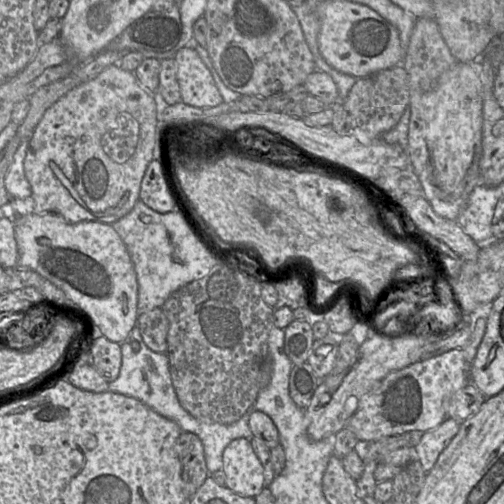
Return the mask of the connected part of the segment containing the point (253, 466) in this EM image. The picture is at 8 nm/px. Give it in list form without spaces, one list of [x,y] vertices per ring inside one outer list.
[[[237,438],[233,440],[223,451],[222,455],[223,466],[222,470],[225,474],[225,486],[233,492],[243,496],[252,497],[257,496],[264,485],[264,469],[255,454],[250,439]]]

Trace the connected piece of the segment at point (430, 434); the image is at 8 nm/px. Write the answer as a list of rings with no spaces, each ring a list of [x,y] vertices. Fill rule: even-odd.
[[[446,418],[435,428],[423,432],[415,450],[425,472],[432,469],[440,453],[457,434],[460,423],[453,418]]]

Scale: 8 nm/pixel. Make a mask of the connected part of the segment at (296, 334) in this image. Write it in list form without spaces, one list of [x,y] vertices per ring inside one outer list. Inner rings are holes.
[[[293,320],[284,329],[284,351],[293,365],[307,362],[315,341],[311,325]]]

